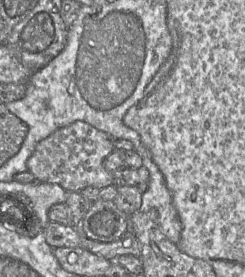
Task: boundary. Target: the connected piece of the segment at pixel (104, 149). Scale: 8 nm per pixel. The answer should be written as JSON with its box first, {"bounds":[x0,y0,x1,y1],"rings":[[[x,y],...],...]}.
{"bounds":[27,121,115,192],"rings":[[[75,121],[38,142],[27,168],[37,181],[59,184],[67,192],[79,192],[88,186],[101,190],[115,184],[114,176],[105,168],[105,159],[114,149],[112,138],[106,132],[87,122]]]}

